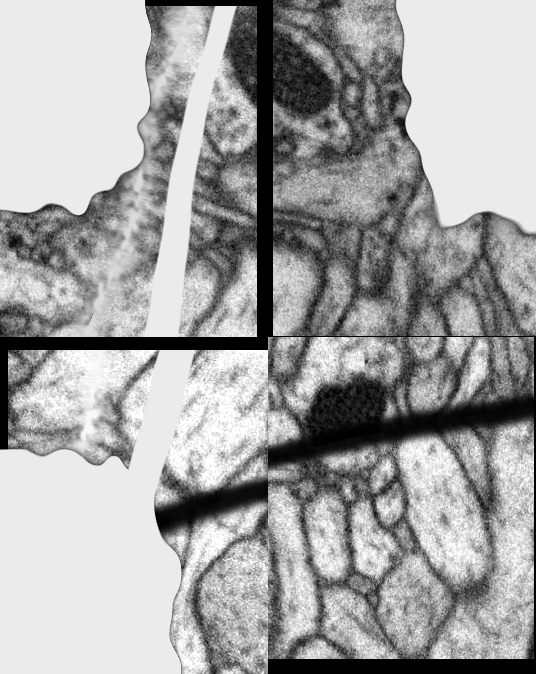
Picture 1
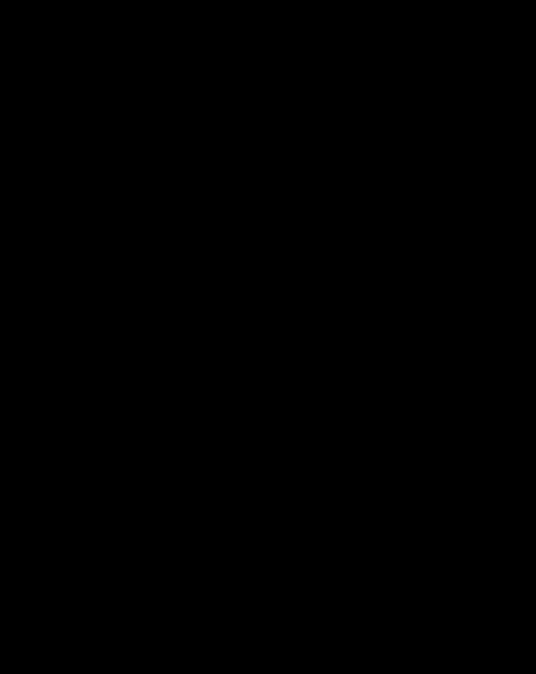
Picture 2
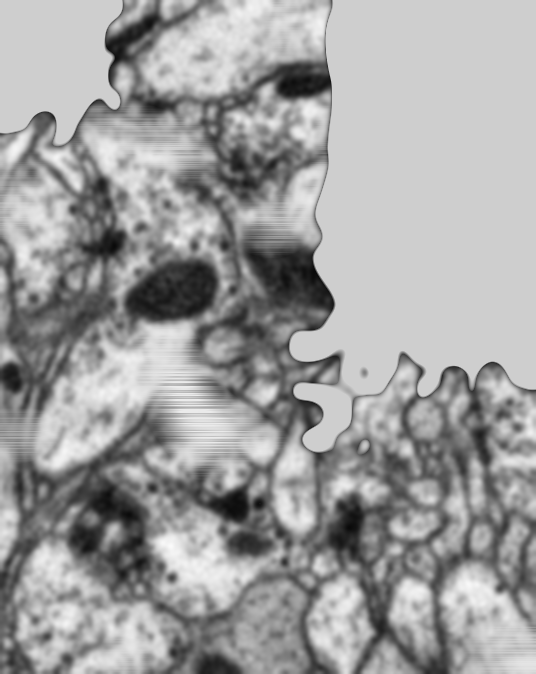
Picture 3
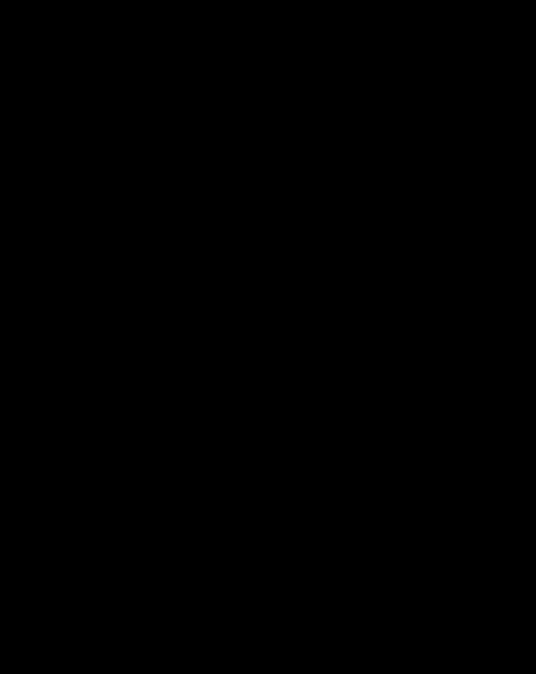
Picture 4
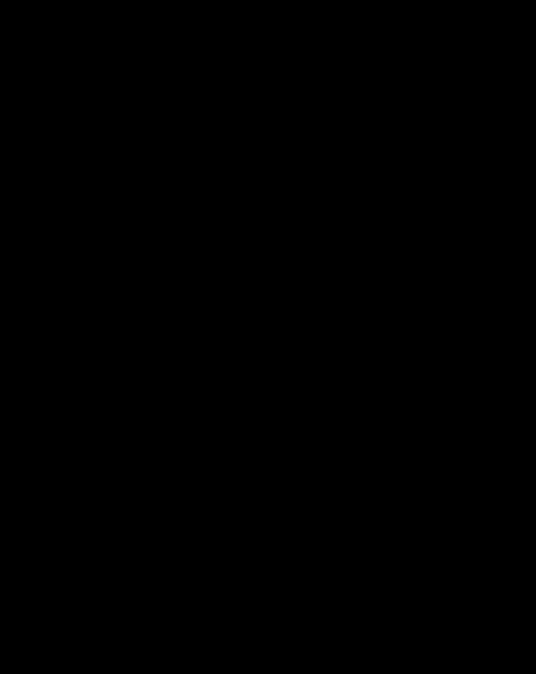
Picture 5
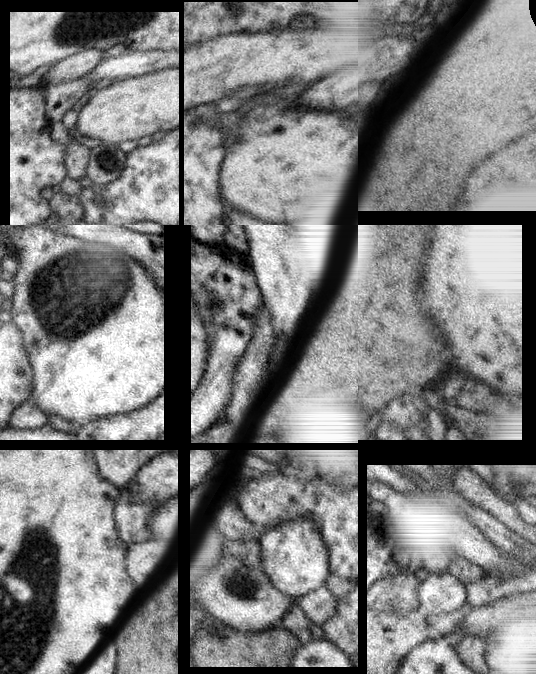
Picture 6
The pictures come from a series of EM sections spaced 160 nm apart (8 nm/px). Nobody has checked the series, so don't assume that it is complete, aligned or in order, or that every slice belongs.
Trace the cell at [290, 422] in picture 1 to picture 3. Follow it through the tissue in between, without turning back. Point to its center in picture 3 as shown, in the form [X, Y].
[262, 444]

